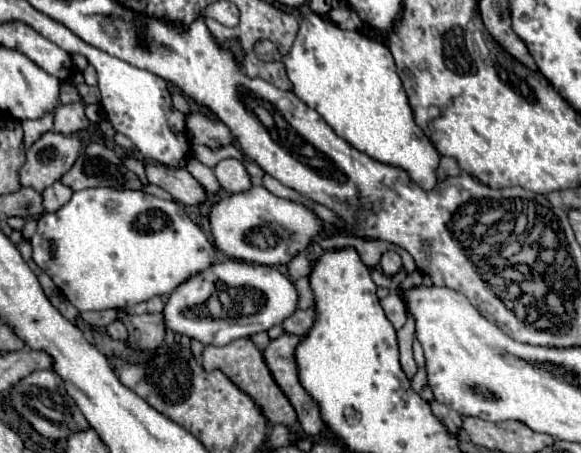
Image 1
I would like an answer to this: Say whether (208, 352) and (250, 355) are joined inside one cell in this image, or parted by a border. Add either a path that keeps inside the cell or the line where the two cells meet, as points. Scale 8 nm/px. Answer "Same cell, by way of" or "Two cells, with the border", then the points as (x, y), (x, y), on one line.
Same cell, by way of (229, 351)

